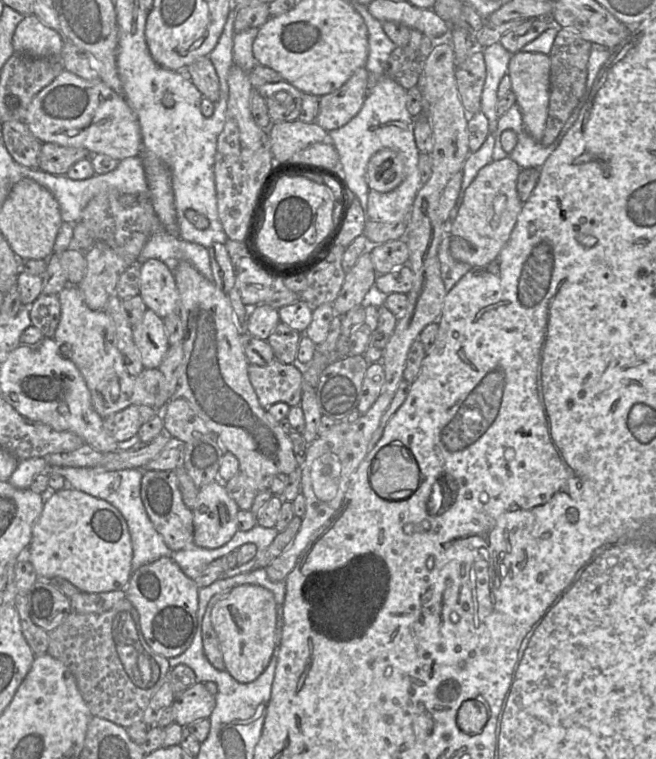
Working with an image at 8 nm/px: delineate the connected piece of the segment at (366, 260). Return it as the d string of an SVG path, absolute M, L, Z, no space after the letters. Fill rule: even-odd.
M365 251L346 273L341 290L332 303L336 315L344 315L351 309L364 305L369 289L375 284L377 272L369 251Z

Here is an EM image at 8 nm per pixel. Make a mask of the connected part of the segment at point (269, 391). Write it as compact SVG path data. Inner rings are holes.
M277 359L266 366L249 364L248 376L261 406L269 409L278 402L290 407L299 406L303 394L302 367L298 363L285 364Z

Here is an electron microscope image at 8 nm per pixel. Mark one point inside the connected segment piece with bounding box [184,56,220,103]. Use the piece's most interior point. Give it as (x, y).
(201, 72)

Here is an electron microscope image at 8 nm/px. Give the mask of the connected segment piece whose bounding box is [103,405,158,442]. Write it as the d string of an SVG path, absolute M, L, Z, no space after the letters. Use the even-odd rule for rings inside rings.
M130 405L104 419L104 427L117 441L123 442L137 435L140 427L158 413L147 405Z

